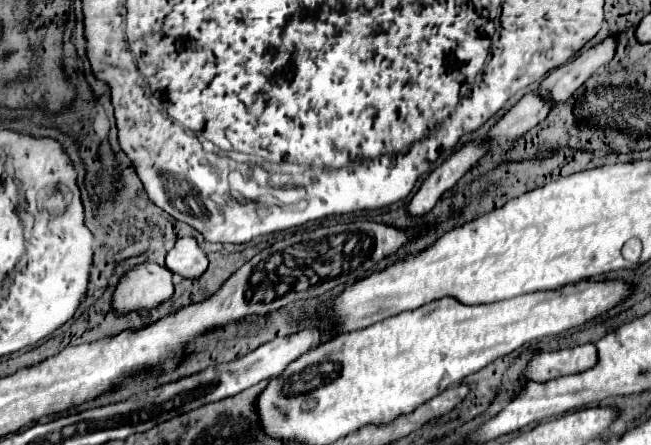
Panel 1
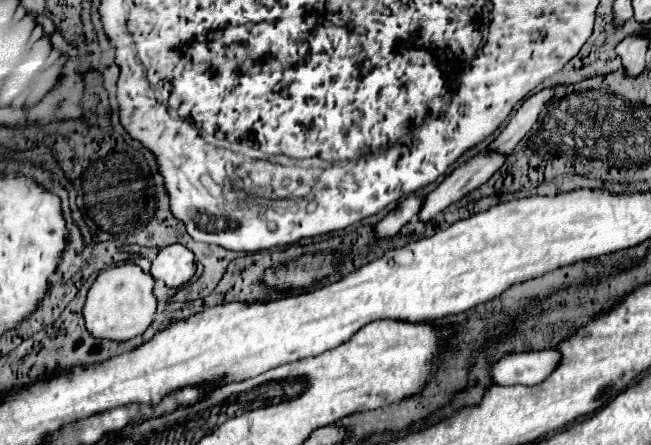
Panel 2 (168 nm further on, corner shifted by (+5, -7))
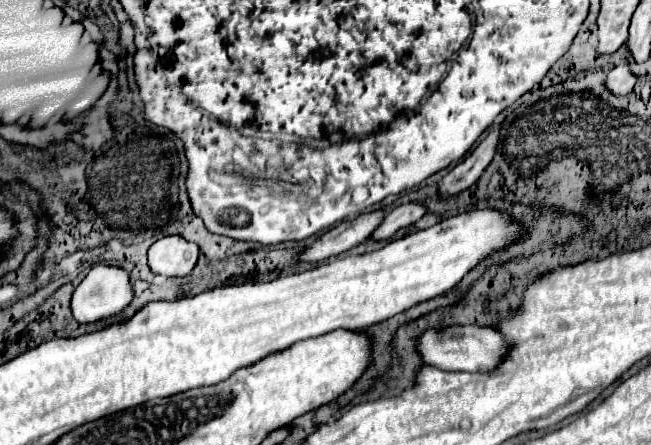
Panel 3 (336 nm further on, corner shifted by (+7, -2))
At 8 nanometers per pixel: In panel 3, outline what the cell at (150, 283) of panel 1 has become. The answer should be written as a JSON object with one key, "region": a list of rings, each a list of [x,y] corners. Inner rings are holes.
{"region":[[[94,266],[72,294],[72,314],[80,324],[98,322],[110,318],[112,314],[120,314],[124,306],[130,304],[132,296],[134,294],[130,284],[130,274],[126,270],[116,266]]]}

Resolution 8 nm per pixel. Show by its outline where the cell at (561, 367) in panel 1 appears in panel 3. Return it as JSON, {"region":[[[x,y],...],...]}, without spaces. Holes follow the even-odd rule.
{"region":[[[448,326],[440,332],[434,328],[428,328],[426,332],[422,332],[416,338],[414,348],[416,348],[418,356],[422,358],[422,362],[434,364],[436,368],[478,372],[478,370],[490,370],[492,366],[498,364],[498,360],[502,360],[504,352],[506,352],[506,342],[502,340],[502,336],[498,336],[498,332],[492,332],[490,328]]]}

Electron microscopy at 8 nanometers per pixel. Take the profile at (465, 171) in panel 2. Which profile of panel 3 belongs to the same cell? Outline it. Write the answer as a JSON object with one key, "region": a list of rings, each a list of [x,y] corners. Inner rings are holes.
{"region":[[[402,204],[398,208],[394,208],[392,212],[386,214],[386,218],[380,222],[380,226],[372,232],[372,240],[386,240],[390,238],[394,232],[398,232],[400,228],[406,228],[410,224],[414,224],[418,218],[422,218],[426,214],[426,208],[420,204]]]}

